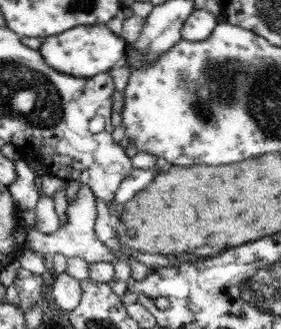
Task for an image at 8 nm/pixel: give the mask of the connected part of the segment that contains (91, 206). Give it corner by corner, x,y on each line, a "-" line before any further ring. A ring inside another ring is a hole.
82,183
75,196
76,198
73,201
68,202
67,222
64,226
60,226
59,229
52,233
39,233
39,231
35,231
31,227
22,226
16,232
16,239
22,242
24,248
29,247
31,250
36,250
38,253
41,252
47,257
63,255
68,259
78,256
83,258
88,266
93,263
115,264
119,260
123,260
123,258
121,259
115,254
113,249
105,245
100,239
97,239
97,235
95,235
93,228
98,215
96,196
87,188
87,184

